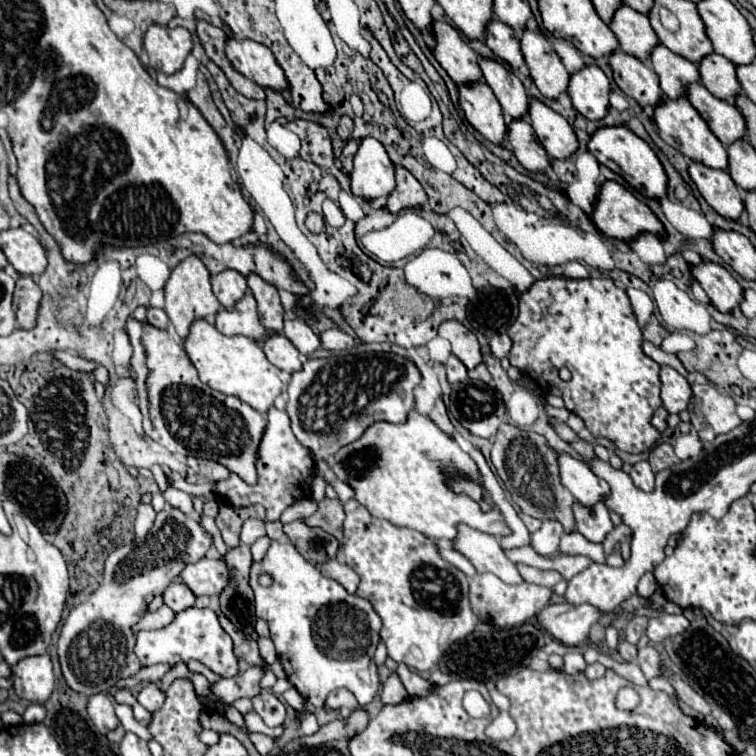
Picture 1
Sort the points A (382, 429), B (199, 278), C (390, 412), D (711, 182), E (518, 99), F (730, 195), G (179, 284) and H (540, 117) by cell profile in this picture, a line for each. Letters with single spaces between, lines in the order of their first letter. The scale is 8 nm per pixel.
A
B G
C
D F
E
H

